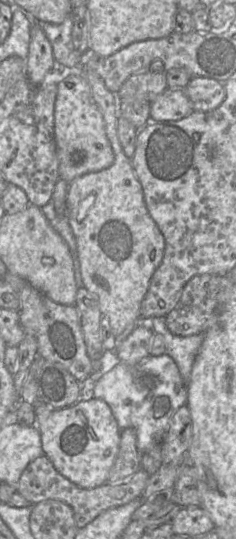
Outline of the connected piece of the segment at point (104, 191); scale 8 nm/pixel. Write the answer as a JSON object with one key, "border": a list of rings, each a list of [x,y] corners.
{"border":[[[82,67],[81,70],[91,87],[93,99],[103,114],[105,132],[113,150],[114,162],[104,170],[81,175],[69,183],[66,199],[67,221],[76,242],[82,286],[97,296],[99,309],[102,316],[108,318],[112,331],[117,337],[118,347],[119,342],[128,336],[141,319],[141,304],[148,291],[152,275],[163,259],[165,238],[147,209],[142,186],[131,160],[124,154],[118,139],[117,120],[120,115],[120,98],[106,88],[98,74]]]}

